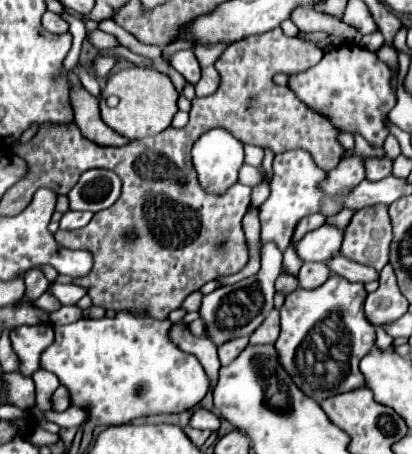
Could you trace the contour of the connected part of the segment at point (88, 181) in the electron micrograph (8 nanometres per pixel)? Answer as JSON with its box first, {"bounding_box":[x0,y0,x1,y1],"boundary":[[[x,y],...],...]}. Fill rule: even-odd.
{"bounding_box":[69,168,121,212],"boundary":[[[103,168],[87,170],[81,174],[75,188],[69,192],[71,210],[89,210],[99,212],[115,204],[121,192],[121,180]]]}

